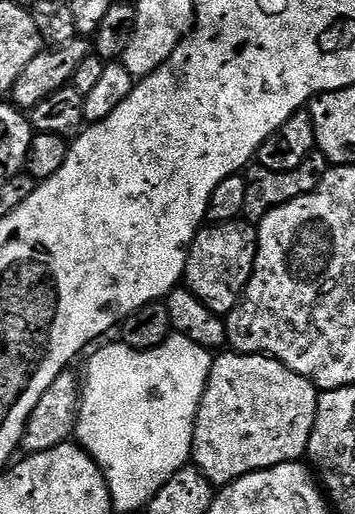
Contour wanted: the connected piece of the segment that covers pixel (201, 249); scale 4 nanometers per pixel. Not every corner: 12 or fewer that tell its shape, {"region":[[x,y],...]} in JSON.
{"region":[[206,224],[189,244],[184,288],[227,315],[257,258],[257,225]]}

